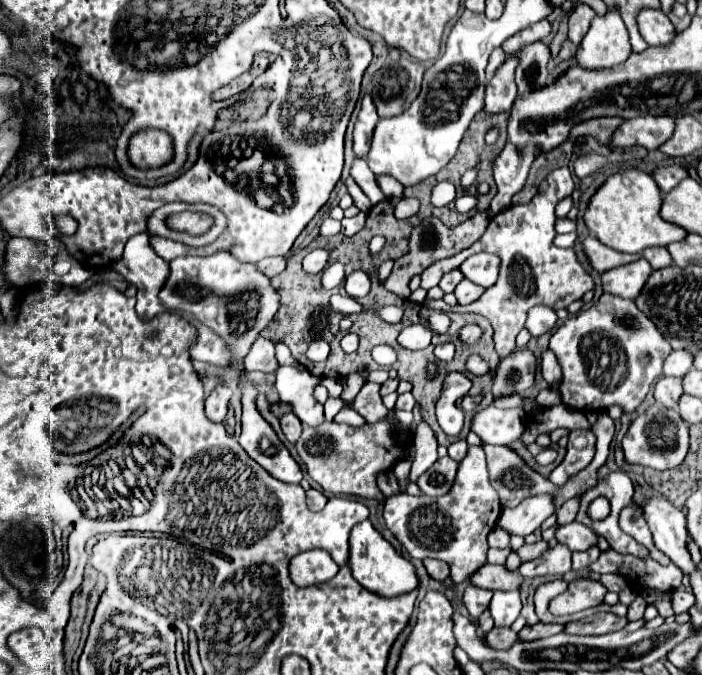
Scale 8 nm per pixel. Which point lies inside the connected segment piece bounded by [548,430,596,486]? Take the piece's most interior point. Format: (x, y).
(581, 443)

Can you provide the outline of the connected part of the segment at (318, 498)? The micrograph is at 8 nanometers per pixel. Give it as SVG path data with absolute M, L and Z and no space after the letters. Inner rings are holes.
M310 488L306 492L306 497L307 497L308 508L310 510L314 510L314 512L322 510L326 506L326 503L328 502L326 494L314 488Z

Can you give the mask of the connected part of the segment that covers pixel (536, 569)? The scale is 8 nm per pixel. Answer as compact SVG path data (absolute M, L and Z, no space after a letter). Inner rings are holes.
M556 544L542 556L524 562L516 572L524 578L536 578L536 576L562 576L571 568L572 552L569 548L564 548L564 544Z

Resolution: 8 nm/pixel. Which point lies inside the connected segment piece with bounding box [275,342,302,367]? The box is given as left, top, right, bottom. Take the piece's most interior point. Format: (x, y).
(283, 354)

